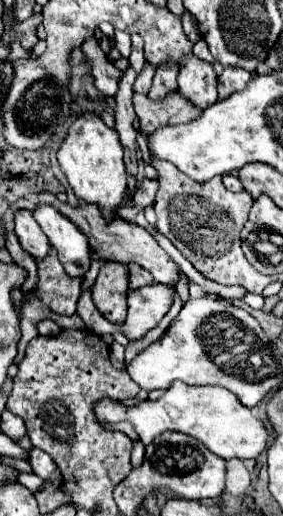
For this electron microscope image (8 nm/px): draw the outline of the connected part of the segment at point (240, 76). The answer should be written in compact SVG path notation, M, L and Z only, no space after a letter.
M225 67L219 75L219 99L229 97L233 91L241 91L251 77L253 73L245 71L243 67Z

